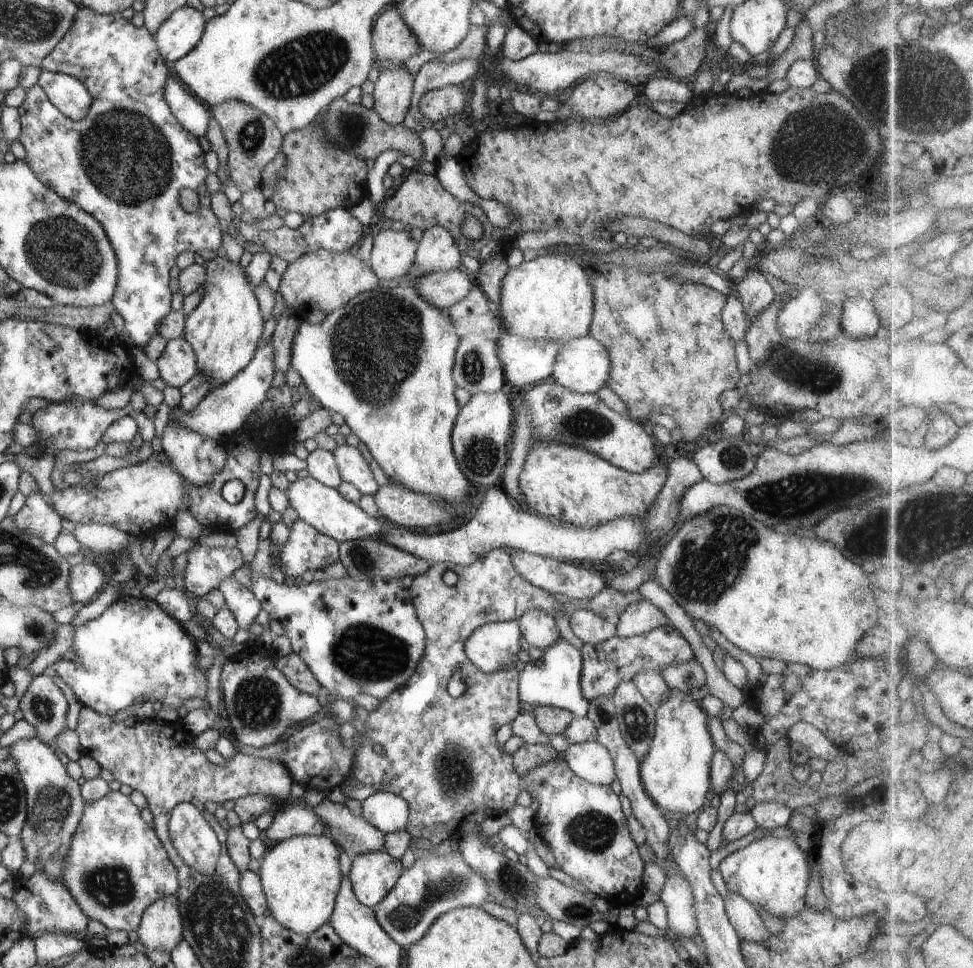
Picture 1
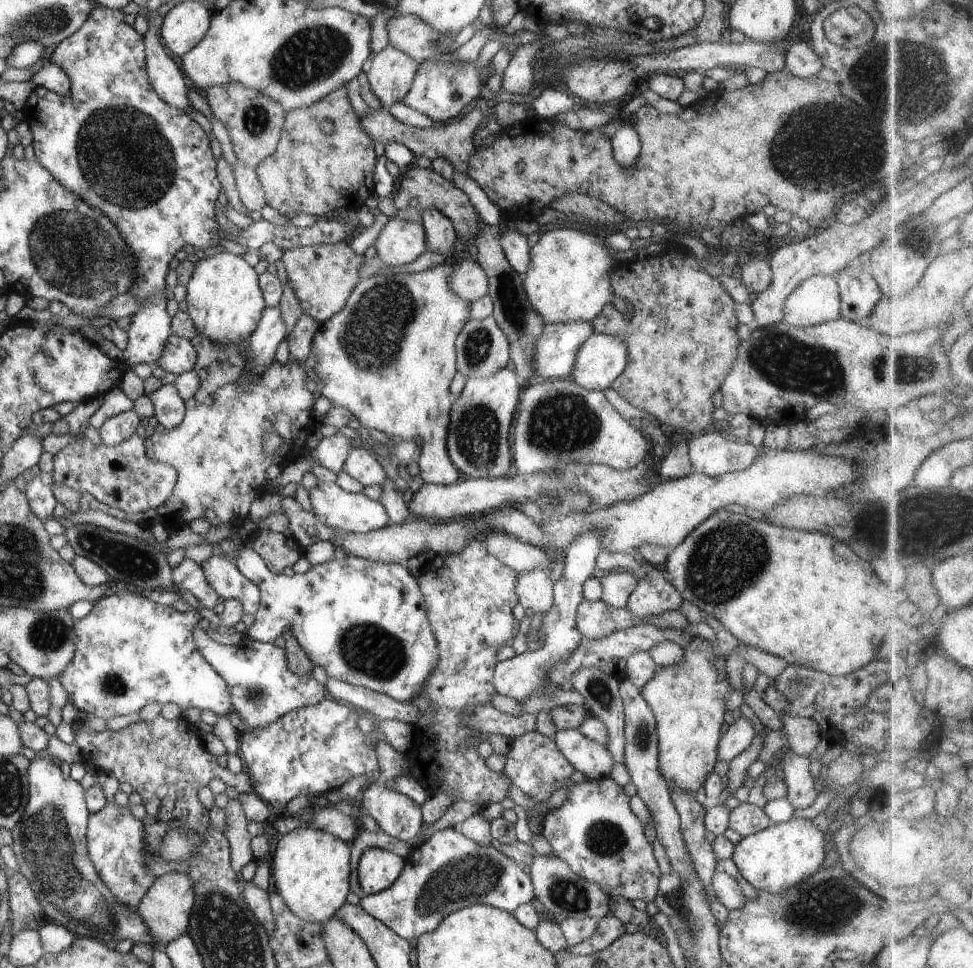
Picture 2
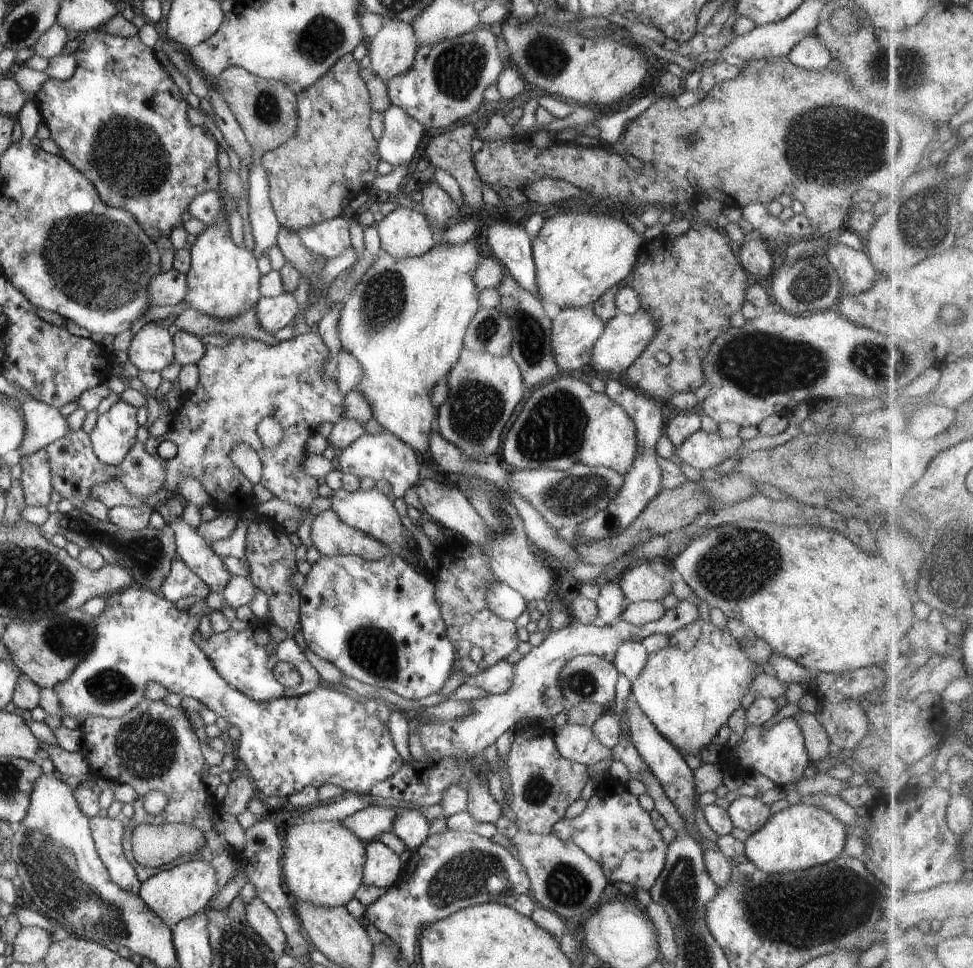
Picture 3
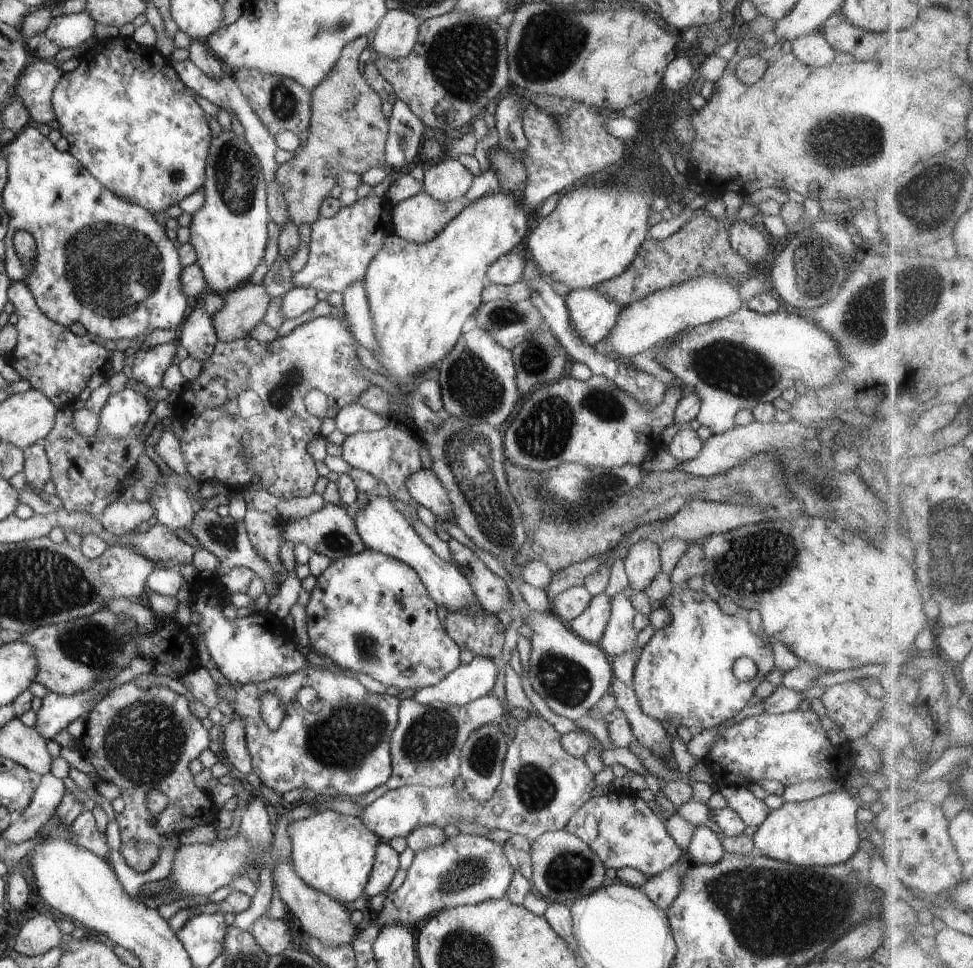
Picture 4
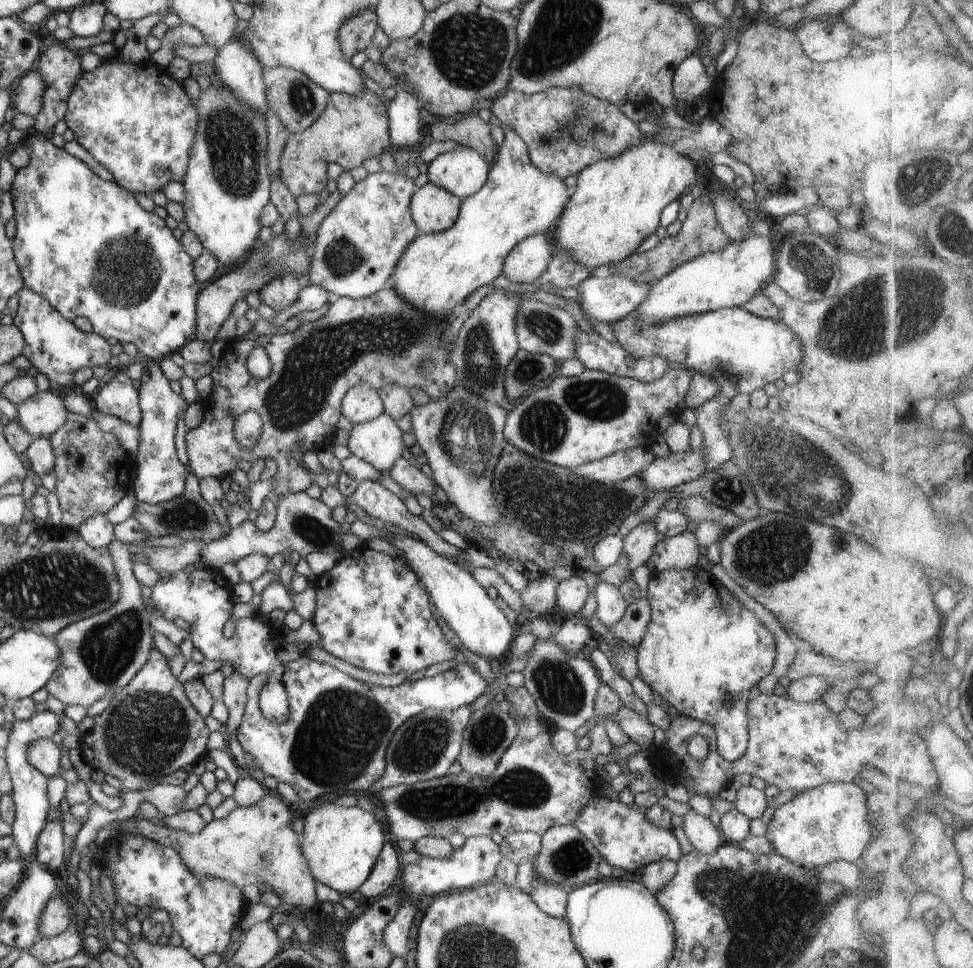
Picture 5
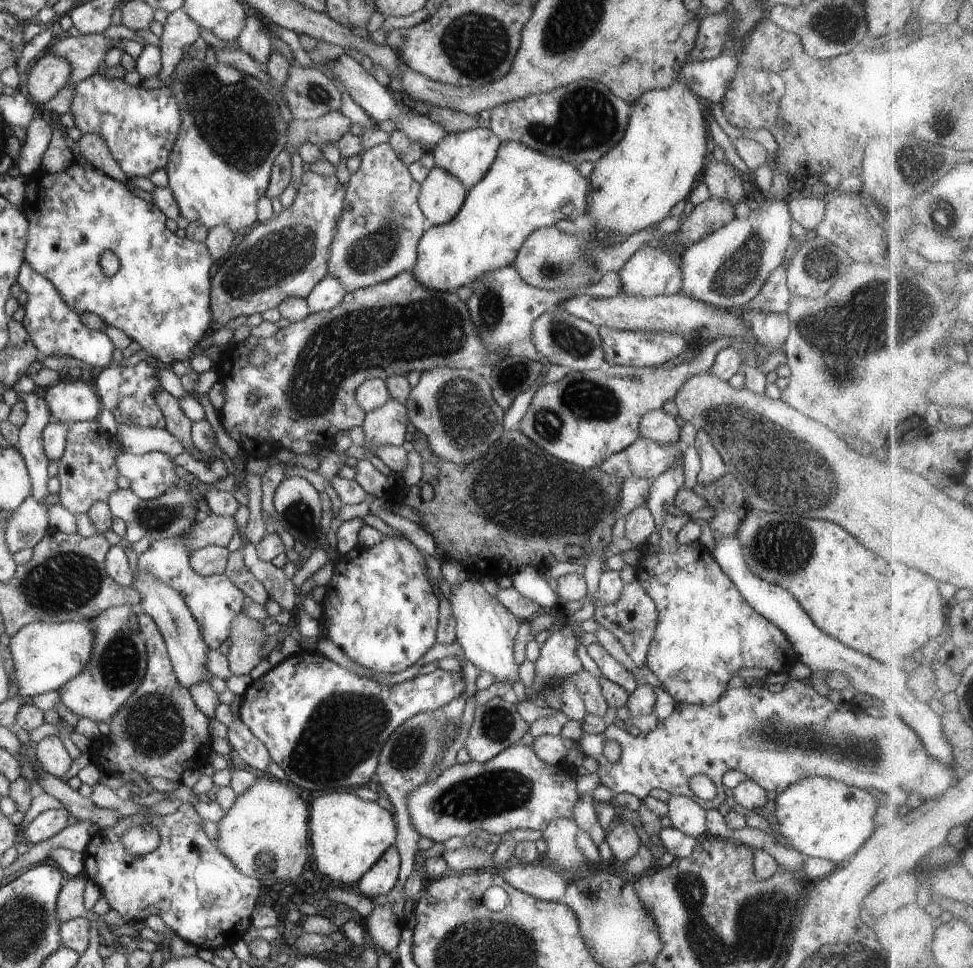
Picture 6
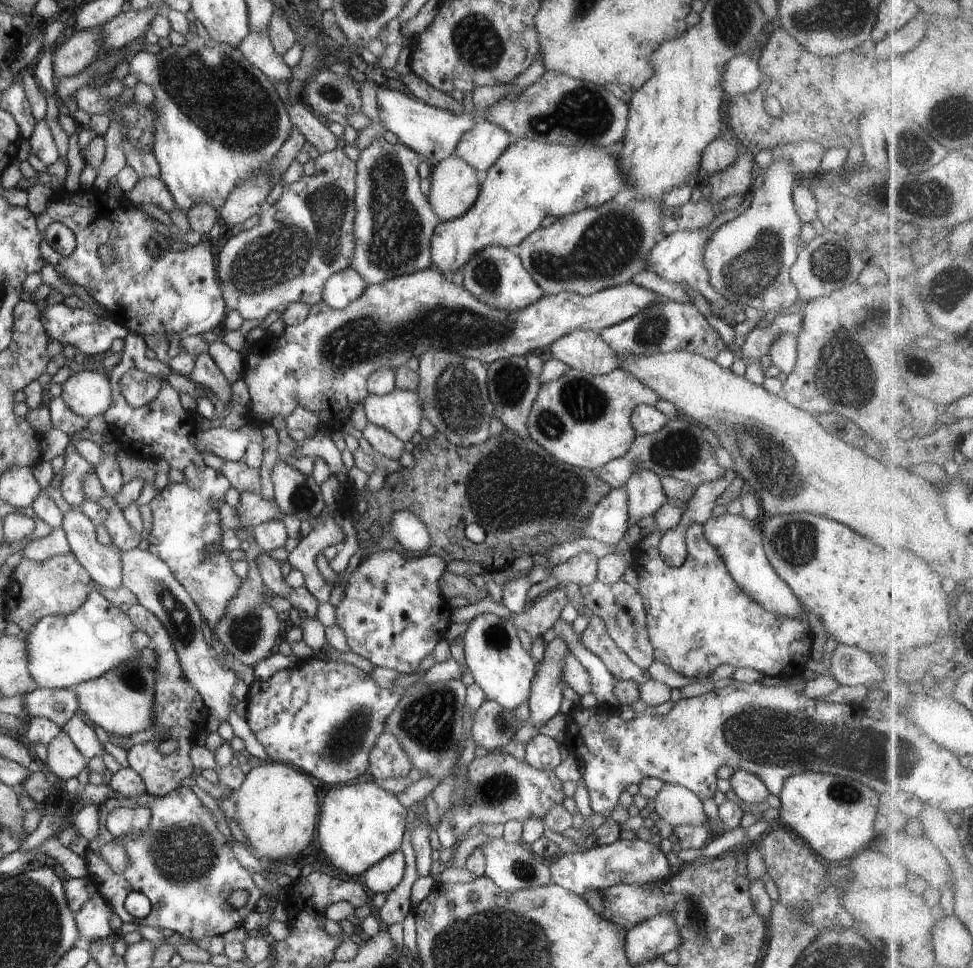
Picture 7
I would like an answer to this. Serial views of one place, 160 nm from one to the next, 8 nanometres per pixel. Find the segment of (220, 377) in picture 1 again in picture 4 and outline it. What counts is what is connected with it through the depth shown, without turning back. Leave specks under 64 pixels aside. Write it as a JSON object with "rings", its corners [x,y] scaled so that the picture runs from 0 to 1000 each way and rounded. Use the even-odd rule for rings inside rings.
{"rings":[[[227,134],[224,140],[218,139],[212,165],[210,184],[210,212],[197,222],[195,231],[195,251],[201,258],[201,272],[206,275],[212,295],[222,305],[232,307],[236,302],[252,296],[263,276],[272,264],[275,245],[277,219],[274,213],[273,184],[265,161],[259,157],[259,151],[253,143],[247,142],[238,134]]]}

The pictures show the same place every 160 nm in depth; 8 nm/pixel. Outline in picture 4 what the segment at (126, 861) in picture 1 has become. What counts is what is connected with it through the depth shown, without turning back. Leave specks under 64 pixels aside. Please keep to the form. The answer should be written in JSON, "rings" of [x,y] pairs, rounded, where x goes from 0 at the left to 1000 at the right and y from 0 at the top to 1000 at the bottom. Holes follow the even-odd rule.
{"rings":[[[87,838],[82,841],[76,850],[72,853],[74,857],[73,866],[77,872],[92,878],[106,888],[112,889],[111,868],[107,860],[101,857],[97,842],[94,838]]]}

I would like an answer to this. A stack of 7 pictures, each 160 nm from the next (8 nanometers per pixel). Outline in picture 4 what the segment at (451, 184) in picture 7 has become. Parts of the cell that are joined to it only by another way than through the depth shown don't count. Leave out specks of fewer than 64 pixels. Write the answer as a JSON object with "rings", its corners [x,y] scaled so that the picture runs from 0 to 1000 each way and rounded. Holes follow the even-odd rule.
{"rings":[[[433,197],[405,212],[403,233],[411,246],[436,252],[448,246],[481,211],[478,204],[464,209],[452,209]]]}

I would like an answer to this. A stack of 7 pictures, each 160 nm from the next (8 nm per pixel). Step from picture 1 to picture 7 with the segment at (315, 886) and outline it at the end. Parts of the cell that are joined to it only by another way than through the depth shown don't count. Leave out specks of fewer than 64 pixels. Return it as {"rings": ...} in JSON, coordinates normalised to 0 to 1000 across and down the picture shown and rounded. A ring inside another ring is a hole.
{"rings":[[[366,808],[366,810],[358,810],[358,812],[351,811],[350,814],[341,814],[332,822],[328,842],[325,862],[327,862],[329,878],[343,897],[351,899],[358,905],[374,903],[382,894],[412,876],[418,835],[413,833],[407,820],[394,816],[391,808]]]}

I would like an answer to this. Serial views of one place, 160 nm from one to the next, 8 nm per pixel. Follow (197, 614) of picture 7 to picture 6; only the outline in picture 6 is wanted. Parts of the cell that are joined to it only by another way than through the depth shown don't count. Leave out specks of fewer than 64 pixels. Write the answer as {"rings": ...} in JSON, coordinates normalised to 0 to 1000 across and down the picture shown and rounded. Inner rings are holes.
{"rings":[[[142,589],[142,597],[138,598],[136,607],[142,610],[146,617],[146,628],[154,638],[161,645],[162,651],[169,660],[172,675],[182,698],[183,705],[191,711],[214,704],[212,694],[212,674],[214,669],[209,660],[205,645],[197,636],[189,617],[177,606],[166,603],[156,593],[147,592]]]}

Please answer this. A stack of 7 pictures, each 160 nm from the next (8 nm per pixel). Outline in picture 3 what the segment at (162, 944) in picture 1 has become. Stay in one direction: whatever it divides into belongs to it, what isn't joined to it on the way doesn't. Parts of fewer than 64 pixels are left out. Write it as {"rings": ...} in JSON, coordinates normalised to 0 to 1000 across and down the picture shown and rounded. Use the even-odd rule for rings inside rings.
{"rings":[[[193,885],[183,889],[183,893],[175,898],[164,898],[153,909],[145,913],[142,926],[148,930],[148,933],[154,940],[158,940],[164,950],[177,960],[183,952],[195,948],[213,936],[213,933],[224,924],[224,903],[214,888],[207,885]]]}

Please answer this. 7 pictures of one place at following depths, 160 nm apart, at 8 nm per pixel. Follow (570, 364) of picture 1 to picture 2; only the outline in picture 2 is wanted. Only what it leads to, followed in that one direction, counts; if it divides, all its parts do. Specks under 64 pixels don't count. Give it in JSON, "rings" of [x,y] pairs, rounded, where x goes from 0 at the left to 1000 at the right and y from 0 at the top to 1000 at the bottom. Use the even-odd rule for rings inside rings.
{"rings":[[[608,345],[594,362],[585,392],[603,403],[628,400],[645,376],[645,357],[639,351],[631,345]]]}

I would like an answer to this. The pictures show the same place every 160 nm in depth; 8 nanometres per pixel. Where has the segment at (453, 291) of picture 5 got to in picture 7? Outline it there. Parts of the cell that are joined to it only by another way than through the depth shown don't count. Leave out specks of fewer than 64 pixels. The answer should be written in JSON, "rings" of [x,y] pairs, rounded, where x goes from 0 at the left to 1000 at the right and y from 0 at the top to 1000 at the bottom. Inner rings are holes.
{"rings":[[[547,144],[526,146],[496,182],[493,198],[487,211],[471,225],[459,229],[451,228],[448,232],[441,258],[446,278],[462,289],[467,281],[474,280],[482,268],[497,255],[513,254],[526,258],[547,239],[555,235],[556,228],[561,223],[577,226],[600,216],[619,213],[637,197],[643,197],[644,179],[638,176],[636,164],[623,159],[619,153],[620,151],[604,148],[580,150],[556,148]]]}

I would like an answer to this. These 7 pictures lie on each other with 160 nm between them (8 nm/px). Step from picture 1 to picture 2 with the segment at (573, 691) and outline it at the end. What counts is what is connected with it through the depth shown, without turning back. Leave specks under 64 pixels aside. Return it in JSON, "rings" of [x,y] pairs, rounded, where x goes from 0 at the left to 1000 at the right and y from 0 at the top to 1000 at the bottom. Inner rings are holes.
{"rings":[[[602,548],[596,550],[580,568],[580,589],[573,599],[568,599],[569,625],[557,640],[555,650],[558,667],[551,673],[541,673],[534,678],[524,681],[514,681],[507,695],[508,713],[516,719],[527,722],[539,723],[543,719],[549,719],[561,709],[561,698],[565,690],[573,682],[586,680],[586,676],[594,669],[597,654],[592,650],[593,628],[601,620],[599,618],[599,604],[601,600],[610,593],[616,592],[613,577],[620,570],[617,562],[619,554],[617,548]]]}

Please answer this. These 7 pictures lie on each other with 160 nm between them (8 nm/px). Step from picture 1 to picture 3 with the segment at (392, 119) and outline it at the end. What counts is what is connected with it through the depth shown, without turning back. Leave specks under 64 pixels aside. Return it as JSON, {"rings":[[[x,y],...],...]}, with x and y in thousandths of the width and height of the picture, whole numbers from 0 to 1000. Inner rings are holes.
{"rings":[[[395,21],[393,29],[378,48],[379,70],[395,85],[420,74],[428,57],[428,48],[428,35],[420,24]]]}

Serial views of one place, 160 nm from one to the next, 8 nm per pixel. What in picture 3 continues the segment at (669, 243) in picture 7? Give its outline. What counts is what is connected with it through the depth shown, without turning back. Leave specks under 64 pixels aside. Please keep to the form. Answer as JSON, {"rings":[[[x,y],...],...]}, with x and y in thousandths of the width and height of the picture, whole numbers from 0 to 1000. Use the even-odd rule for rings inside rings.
{"rings":[[[578,318],[567,333],[567,362],[578,384],[592,384],[606,374],[608,360],[621,344],[621,334],[603,318]]]}

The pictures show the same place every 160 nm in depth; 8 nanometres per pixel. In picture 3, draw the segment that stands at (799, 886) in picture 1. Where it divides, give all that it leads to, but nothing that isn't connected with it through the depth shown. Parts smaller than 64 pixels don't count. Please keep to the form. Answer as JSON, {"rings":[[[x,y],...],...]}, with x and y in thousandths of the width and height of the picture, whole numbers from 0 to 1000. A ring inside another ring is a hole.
{"rings":[[[818,831],[797,840],[766,870],[766,884],[785,903],[829,899],[851,893],[867,882],[873,856],[851,837],[835,831]]]}

